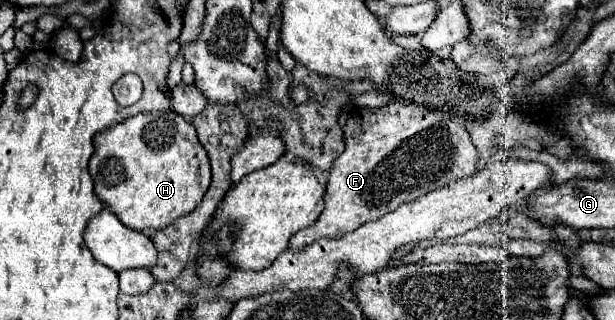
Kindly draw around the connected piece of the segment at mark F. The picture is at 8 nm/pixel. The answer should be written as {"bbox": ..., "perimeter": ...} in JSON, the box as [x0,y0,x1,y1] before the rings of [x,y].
{"bbox":[290,102,476,248],"perimeter":[[[388,102],[380,108],[354,108],[346,126],[344,126],[344,152],[336,158],[330,180],[328,180],[328,198],[326,208],[320,218],[292,236],[290,248],[302,248],[306,244],[316,242],[318,238],[338,238],[348,230],[356,230],[356,226],[380,218],[380,214],[388,214],[388,210],[396,210],[396,206],[404,202],[414,202],[416,198],[448,186],[448,182],[468,178],[468,174],[476,172],[476,146],[470,140],[468,130],[462,122],[456,122],[448,114],[440,114],[438,110],[424,106],[406,106],[402,102]]]}

